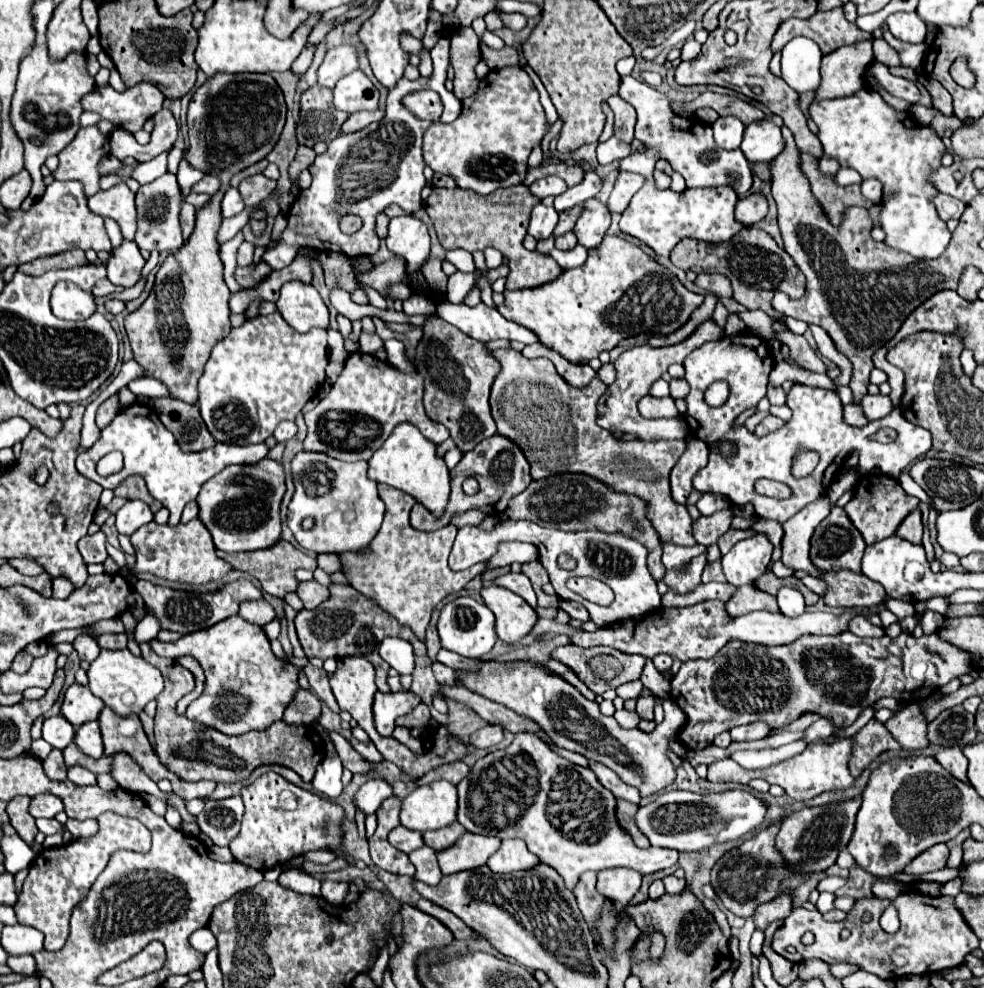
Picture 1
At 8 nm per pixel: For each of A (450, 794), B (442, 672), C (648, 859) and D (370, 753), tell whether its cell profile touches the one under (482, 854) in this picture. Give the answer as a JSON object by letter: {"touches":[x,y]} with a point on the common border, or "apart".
{"A":"apart","B":"apart","C":{"touches":[484,835]},"D":"apart"}

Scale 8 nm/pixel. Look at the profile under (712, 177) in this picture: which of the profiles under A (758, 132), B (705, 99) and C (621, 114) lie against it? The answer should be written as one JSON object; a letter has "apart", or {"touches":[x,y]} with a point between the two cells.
{"A":{"touches":[745,156]},"B":{"touches":[673,109]},"C":{"touches":[633,109]}}

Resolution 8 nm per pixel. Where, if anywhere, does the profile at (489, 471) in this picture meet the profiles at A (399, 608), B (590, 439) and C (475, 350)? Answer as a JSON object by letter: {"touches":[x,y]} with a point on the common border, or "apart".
{"A":{"touches":[420,529]},"B":{"touches":[520,450]},"C":{"touches":[479,443]}}

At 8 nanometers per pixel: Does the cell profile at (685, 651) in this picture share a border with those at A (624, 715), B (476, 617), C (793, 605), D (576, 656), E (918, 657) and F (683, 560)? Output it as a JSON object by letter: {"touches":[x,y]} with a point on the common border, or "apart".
{"A":"apart","B":"apart","C":{"touches":[791,617]},"D":{"touches":[609,648]},"E":{"touches":[765,645]},"F":"apart"}

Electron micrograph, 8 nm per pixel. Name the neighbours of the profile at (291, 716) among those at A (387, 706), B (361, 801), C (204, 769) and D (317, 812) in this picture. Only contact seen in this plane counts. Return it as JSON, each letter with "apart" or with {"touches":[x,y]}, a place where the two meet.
{"A":"apart","B":"apart","C":{"touches":[296,724]},"D":"apart"}

